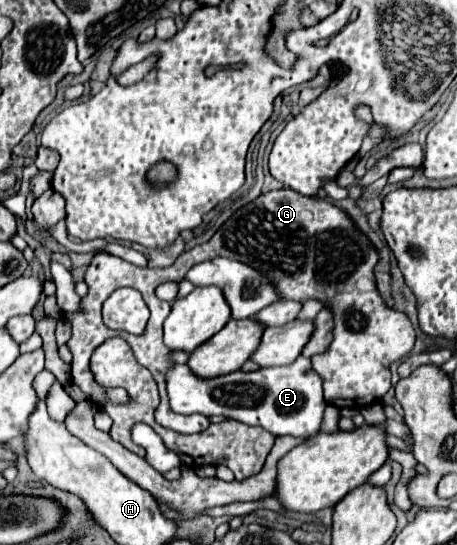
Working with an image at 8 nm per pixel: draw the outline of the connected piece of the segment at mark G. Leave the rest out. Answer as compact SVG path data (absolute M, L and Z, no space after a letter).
M272 190L260 194L256 200L238 208L218 232L200 246L182 252L180 258L168 268L138 268L118 256L96 254L86 270L88 294L80 302L80 312L64 314L72 324L72 336L67 342L74 358L71 363L71 378L86 394L96 400L110 398L114 402L126 402L124 392L102 392L96 386L90 372L90 354L108 338L122 336L112 332L102 320L104 300L120 286L136 288L144 294L144 302L150 308L150 322L146 334L139 336L123 333L136 360L148 368L158 382L162 402L156 408L156 422L176 430L180 434L196 434L210 426L206 416L182 416L174 414L168 406L166 394L166 372L174 366L170 360L172 350L162 342L162 322L170 314L170 306L162 306L162 300L156 298L154 290L162 282L182 282L184 274L198 262L224 256L238 262L244 262L262 274L266 274L274 286L280 290L284 300L304 302L308 298L318 298L332 308L334 314L334 340L324 354L312 356L312 366L324 382L324 398L336 408L364 408L390 390L390 364L398 358L410 354L414 346L414 328L410 318L404 312L392 310L384 304L374 278L374 266L380 260L374 244L356 228L350 214L326 200L308 198L294 190Z

